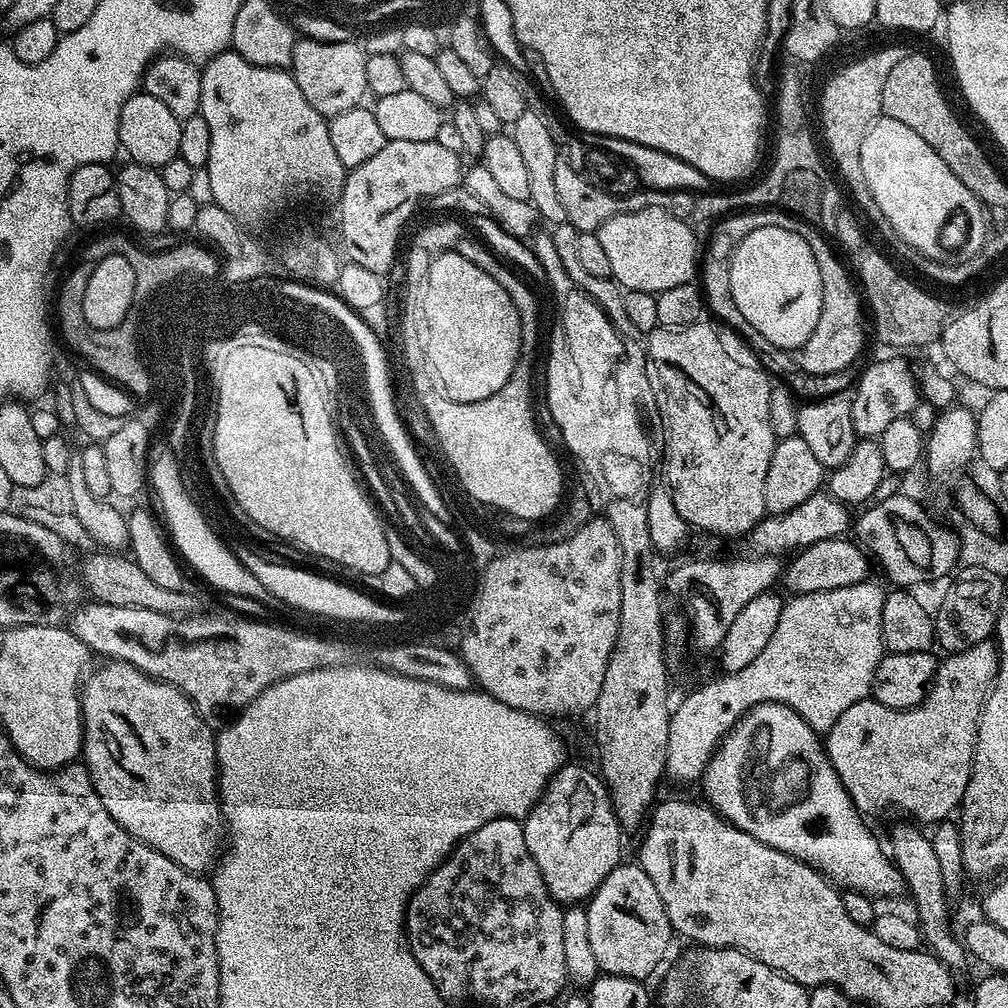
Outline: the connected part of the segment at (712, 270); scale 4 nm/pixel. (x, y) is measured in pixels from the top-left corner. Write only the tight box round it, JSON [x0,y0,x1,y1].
[698,210,789,334]

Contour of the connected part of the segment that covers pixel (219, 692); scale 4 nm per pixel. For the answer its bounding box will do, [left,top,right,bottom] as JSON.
[66,602,349,722]

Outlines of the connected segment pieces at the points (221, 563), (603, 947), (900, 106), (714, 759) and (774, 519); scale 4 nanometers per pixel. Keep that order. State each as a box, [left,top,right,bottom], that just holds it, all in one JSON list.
[[148,446,281,609],[587,862,674,982],[882,50,981,151],[702,702,905,896],[750,491,850,557]]

